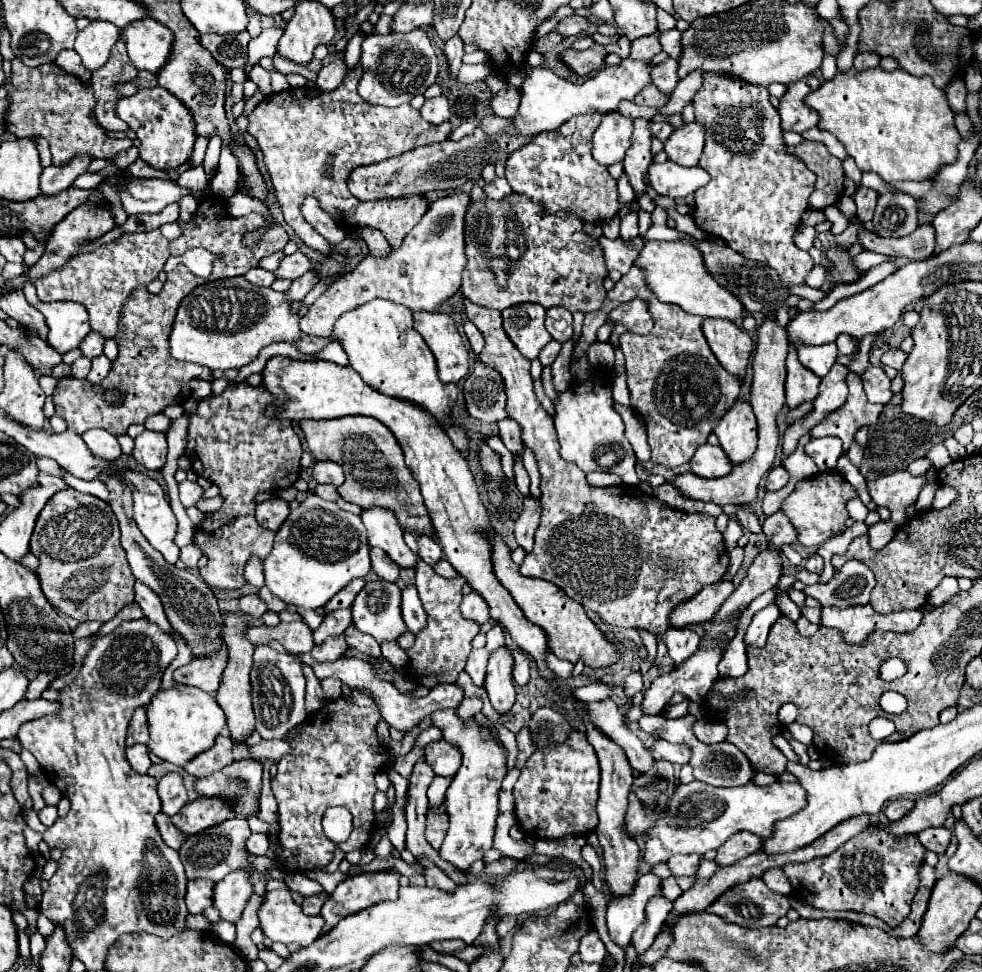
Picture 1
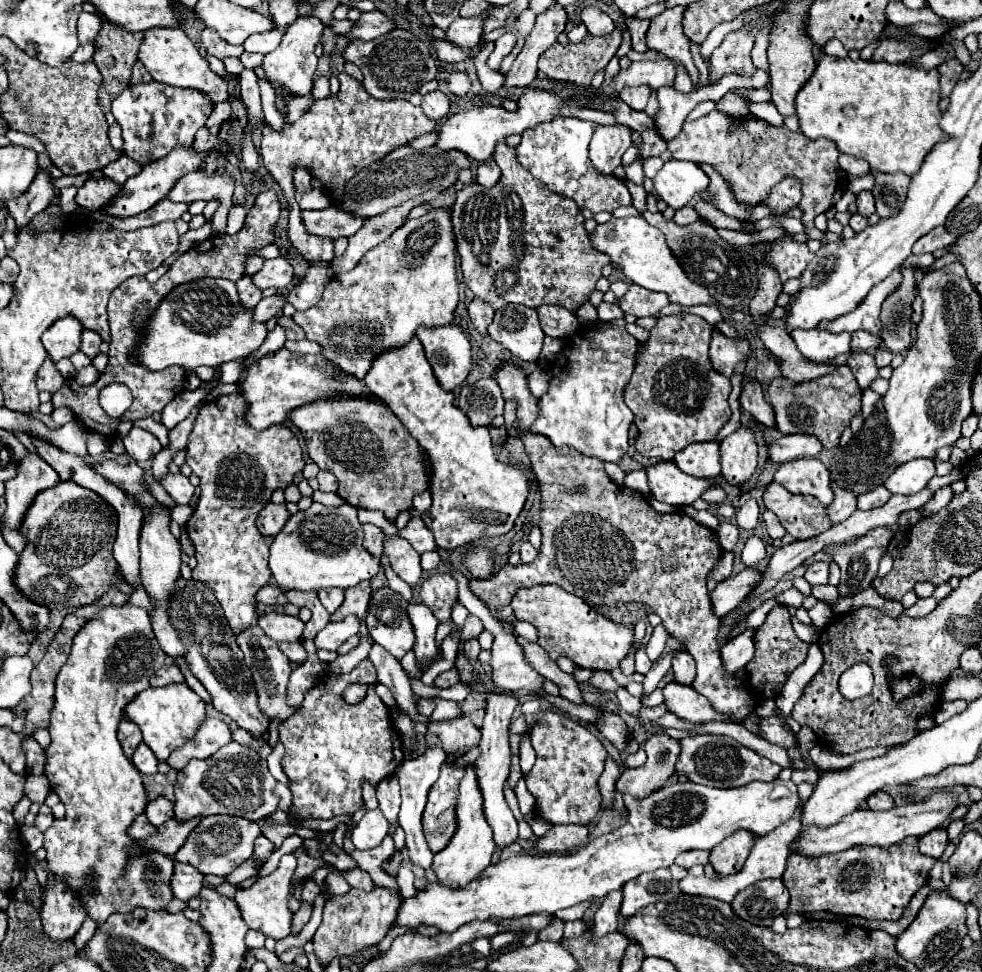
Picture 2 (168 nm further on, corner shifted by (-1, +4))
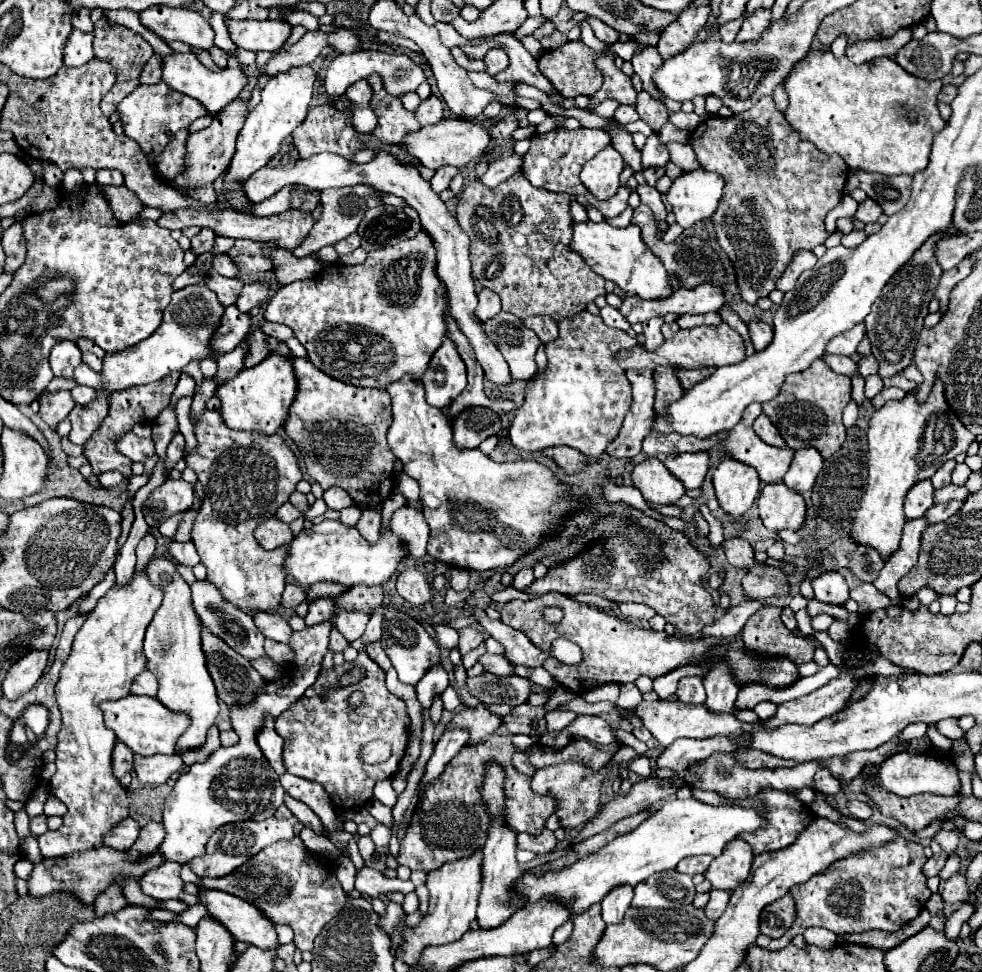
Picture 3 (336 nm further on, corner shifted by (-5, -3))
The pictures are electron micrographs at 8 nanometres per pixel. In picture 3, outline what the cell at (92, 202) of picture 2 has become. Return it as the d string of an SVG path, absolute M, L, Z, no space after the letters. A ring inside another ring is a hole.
M102 186L100 190L102 190L104 198L108 200L108 206L112 208L116 220L120 220L120 222L134 220L140 214L140 210L144 208L144 204L136 198L136 194L130 192L128 188L124 188L124 186L122 188Z

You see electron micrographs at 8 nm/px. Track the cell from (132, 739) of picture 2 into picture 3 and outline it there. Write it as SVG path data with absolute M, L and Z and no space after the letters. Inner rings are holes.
M116 742L114 754L112 754L112 766L114 766L114 772L120 780L120 784L124 784L128 788L130 774L134 770L134 752L124 742Z

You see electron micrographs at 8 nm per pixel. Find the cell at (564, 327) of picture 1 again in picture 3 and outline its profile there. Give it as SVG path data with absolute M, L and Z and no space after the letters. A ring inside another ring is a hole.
M530 316L524 320L524 324L528 328L532 328L544 344L556 340L556 336L558 336L558 322L552 320L550 316Z

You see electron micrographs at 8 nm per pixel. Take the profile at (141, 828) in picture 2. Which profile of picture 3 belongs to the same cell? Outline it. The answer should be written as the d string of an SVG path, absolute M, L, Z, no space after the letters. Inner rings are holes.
M128 818L116 826L116 832L112 832L112 836L108 836L108 846L116 848L116 850L128 850L136 842L138 834L140 834L138 822Z

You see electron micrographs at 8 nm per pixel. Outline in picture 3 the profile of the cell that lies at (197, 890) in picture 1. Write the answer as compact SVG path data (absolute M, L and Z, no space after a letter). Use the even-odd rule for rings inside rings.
M164 862L160 868L140 878L138 884L142 886L142 892L152 898L180 898L184 894L184 880L180 878L180 868L182 866L176 862Z

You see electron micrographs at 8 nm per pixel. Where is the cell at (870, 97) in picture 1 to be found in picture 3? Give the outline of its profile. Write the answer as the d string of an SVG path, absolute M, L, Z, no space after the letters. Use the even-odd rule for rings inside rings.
M812 48L802 60L798 60L788 74L784 88L788 92L790 104L784 112L790 126L800 134L800 138L812 142L818 150L828 156L838 154L850 168L860 168L866 172L880 174L908 174L914 176L928 166L928 156L932 148L932 138L944 128L944 120L938 112L938 92L942 80L920 80L908 74L890 58L876 58L876 66L852 64L846 56L834 58L830 50Z

